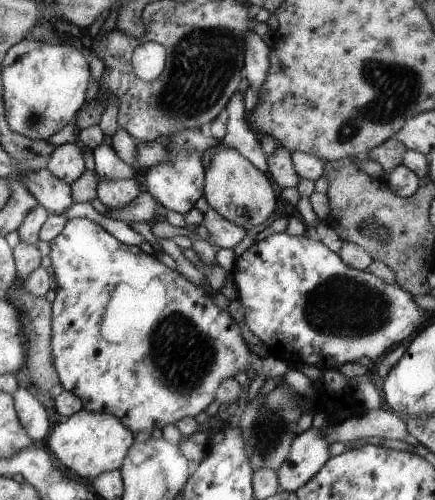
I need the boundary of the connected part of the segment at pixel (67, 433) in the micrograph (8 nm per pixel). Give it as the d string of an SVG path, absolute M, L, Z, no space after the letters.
M84 409L54 428L48 448L61 466L91 481L123 467L128 451L134 445L135 435L111 412Z

